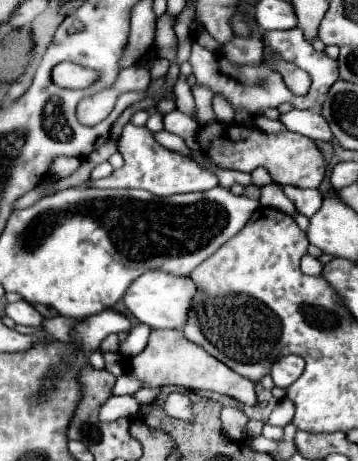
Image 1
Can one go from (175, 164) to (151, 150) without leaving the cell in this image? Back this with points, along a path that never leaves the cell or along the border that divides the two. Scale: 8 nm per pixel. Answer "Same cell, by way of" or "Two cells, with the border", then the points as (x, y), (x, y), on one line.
Same cell, by way of (152, 173)

